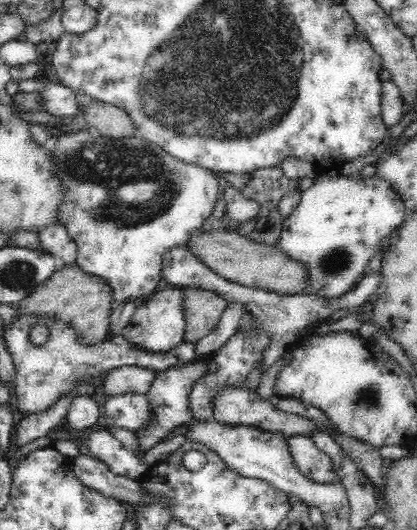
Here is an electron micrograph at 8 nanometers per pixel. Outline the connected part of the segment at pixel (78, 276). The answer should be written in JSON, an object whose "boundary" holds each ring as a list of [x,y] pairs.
{"boundary":[[[67,263],[61,270],[54,271],[29,297],[19,303],[22,316],[53,317],[57,321],[73,323],[72,328],[82,344],[93,345],[110,337],[110,317],[116,307],[110,285],[101,277],[86,275],[77,263]]]}

